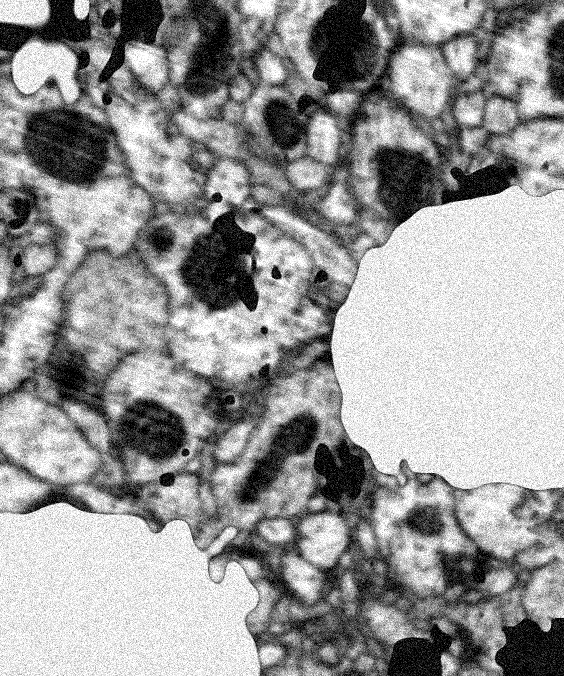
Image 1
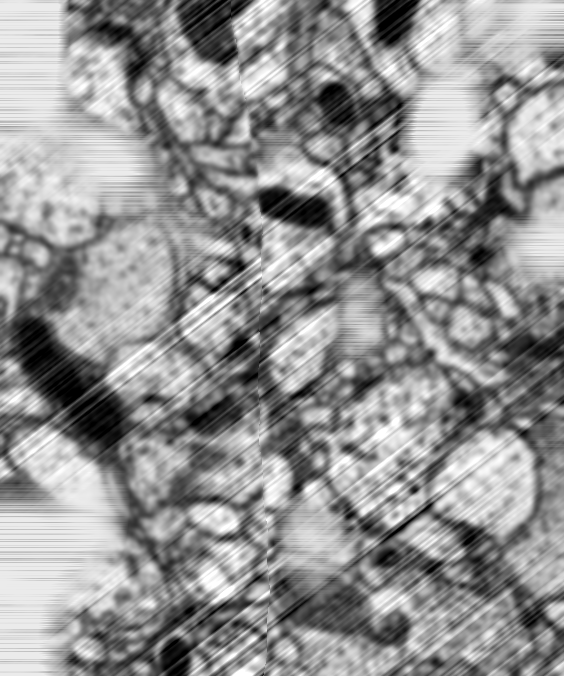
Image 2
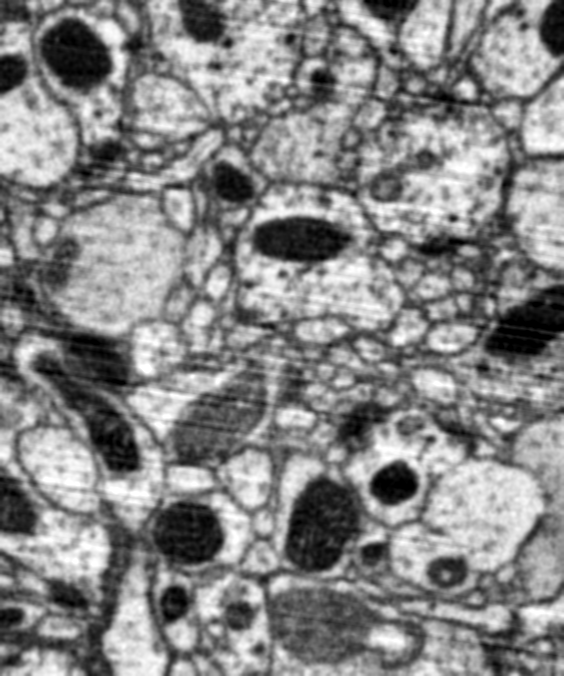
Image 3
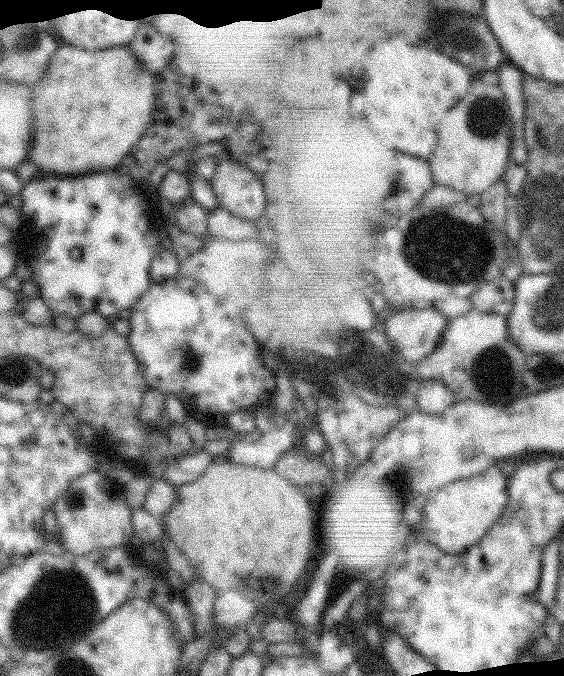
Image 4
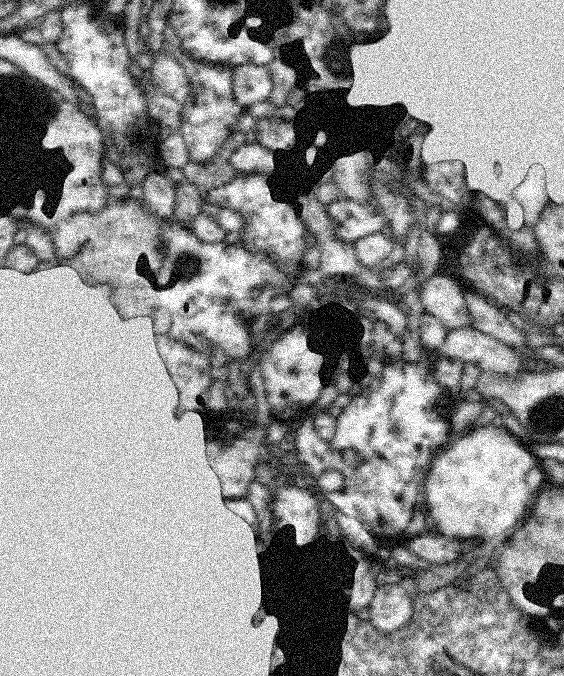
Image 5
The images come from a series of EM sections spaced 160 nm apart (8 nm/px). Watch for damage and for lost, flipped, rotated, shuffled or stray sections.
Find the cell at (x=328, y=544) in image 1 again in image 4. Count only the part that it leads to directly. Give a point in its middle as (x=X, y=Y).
(x=414, y=334)

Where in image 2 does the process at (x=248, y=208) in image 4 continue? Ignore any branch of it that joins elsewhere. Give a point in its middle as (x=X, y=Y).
(x=470, y=329)

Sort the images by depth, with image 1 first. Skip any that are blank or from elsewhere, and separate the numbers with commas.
1, 5, 2, 3, 4

